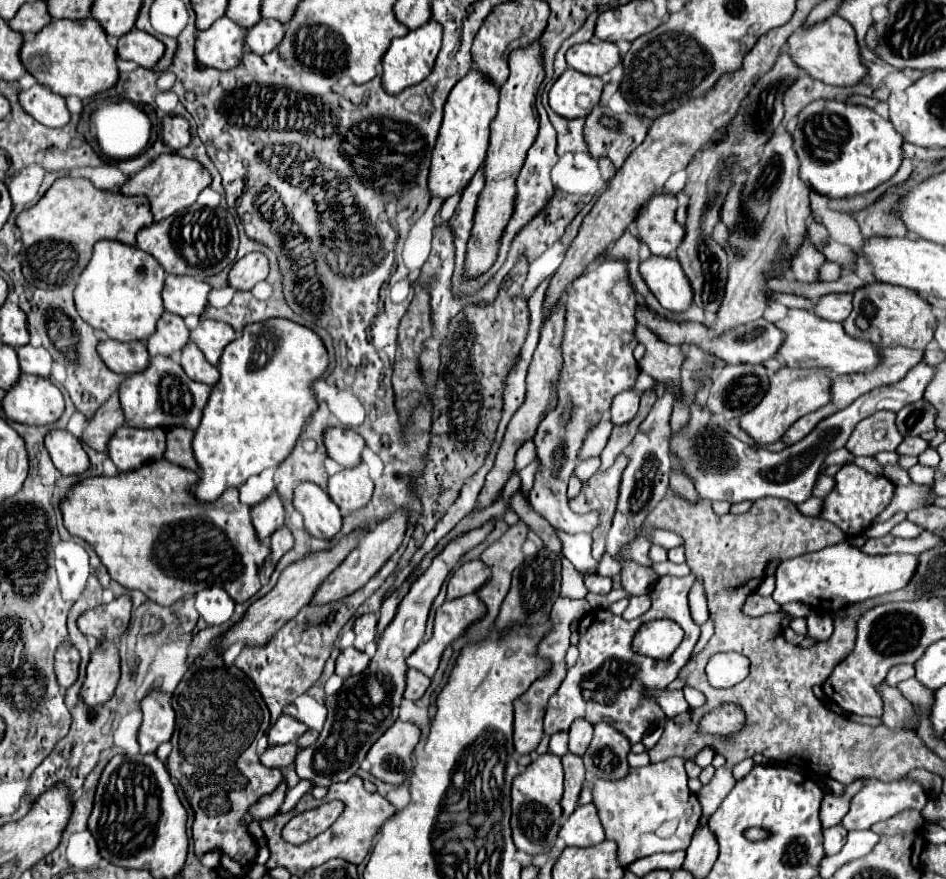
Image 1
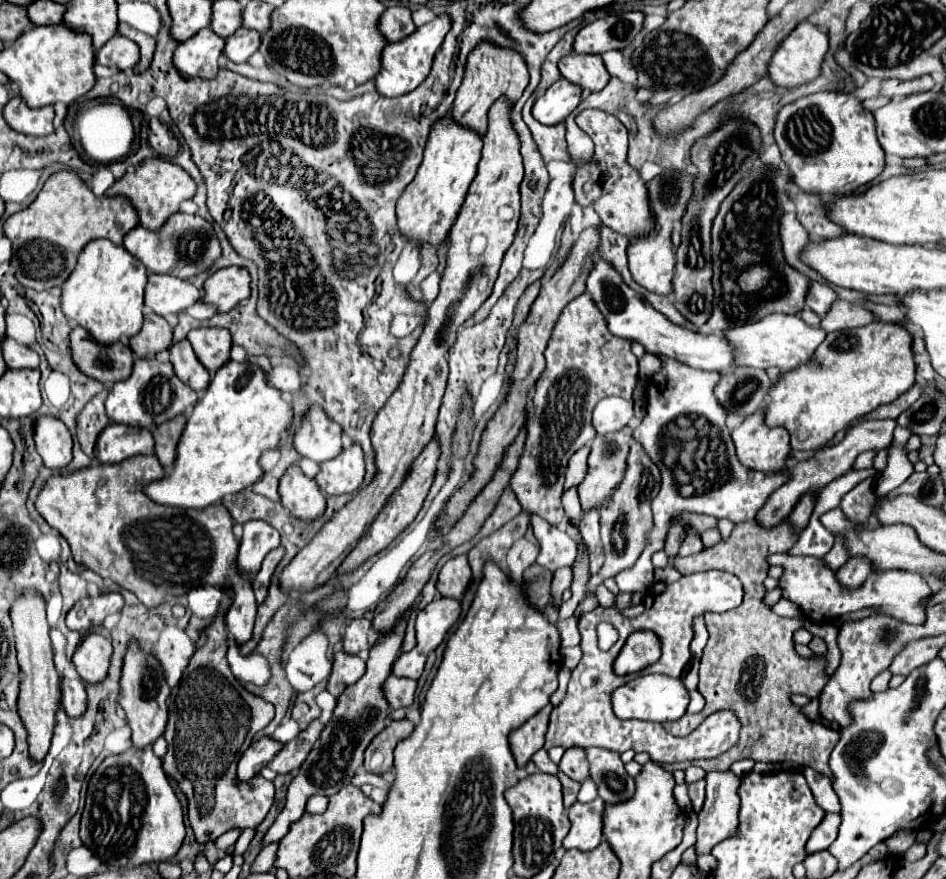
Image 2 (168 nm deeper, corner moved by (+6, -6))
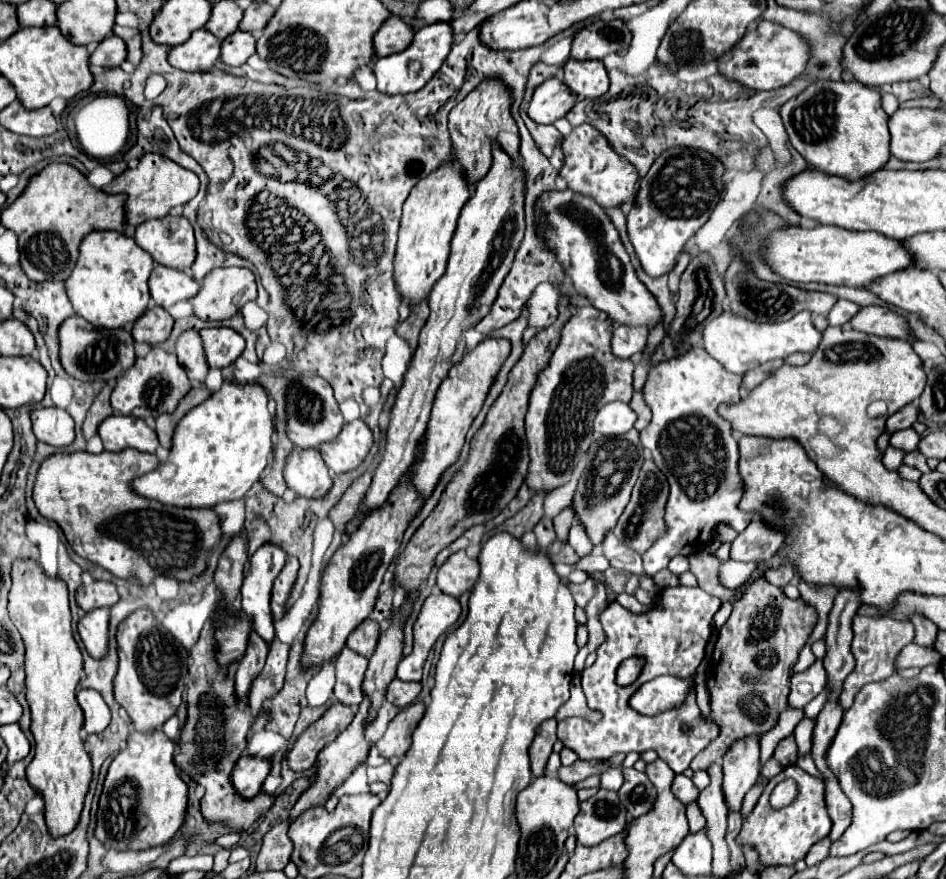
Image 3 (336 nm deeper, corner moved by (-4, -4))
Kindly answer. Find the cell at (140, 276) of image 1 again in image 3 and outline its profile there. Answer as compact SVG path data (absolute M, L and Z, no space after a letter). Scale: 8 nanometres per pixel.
M93 230L79 246L79 260L75 270L65 280L65 290L75 314L89 320L97 328L123 328L137 320L149 304L149 274L153 258L147 250L139 248L127 234L113 230Z

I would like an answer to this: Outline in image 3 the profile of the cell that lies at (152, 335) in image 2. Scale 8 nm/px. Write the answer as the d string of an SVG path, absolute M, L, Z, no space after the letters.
M149 306L145 314L139 316L139 320L135 320L131 334L137 342L159 344L171 334L171 328L173 318L169 316L169 312L161 306Z

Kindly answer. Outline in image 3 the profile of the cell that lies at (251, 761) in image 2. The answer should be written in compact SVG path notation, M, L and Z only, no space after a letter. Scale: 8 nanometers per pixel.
M239 758L231 772L231 784L235 792L243 798L255 796L261 790L263 780L269 776L269 768L271 764L265 758Z

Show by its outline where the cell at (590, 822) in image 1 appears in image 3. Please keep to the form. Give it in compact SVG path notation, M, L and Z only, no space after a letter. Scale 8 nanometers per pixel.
M599 790L595 796L581 802L581 810L575 816L577 842L583 846L595 846L623 832L625 826L627 810L613 790Z

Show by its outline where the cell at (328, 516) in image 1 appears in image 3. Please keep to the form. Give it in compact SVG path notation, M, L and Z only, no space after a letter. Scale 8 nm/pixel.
M293 448L283 476L287 486L305 498L321 498L333 484L317 448Z

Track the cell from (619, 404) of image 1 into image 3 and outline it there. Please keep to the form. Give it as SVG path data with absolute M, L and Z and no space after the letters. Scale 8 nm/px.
M611 402L601 408L601 412L595 416L593 430L603 436L617 436L623 432L629 432L635 424L637 416L629 408L629 404L623 402Z

